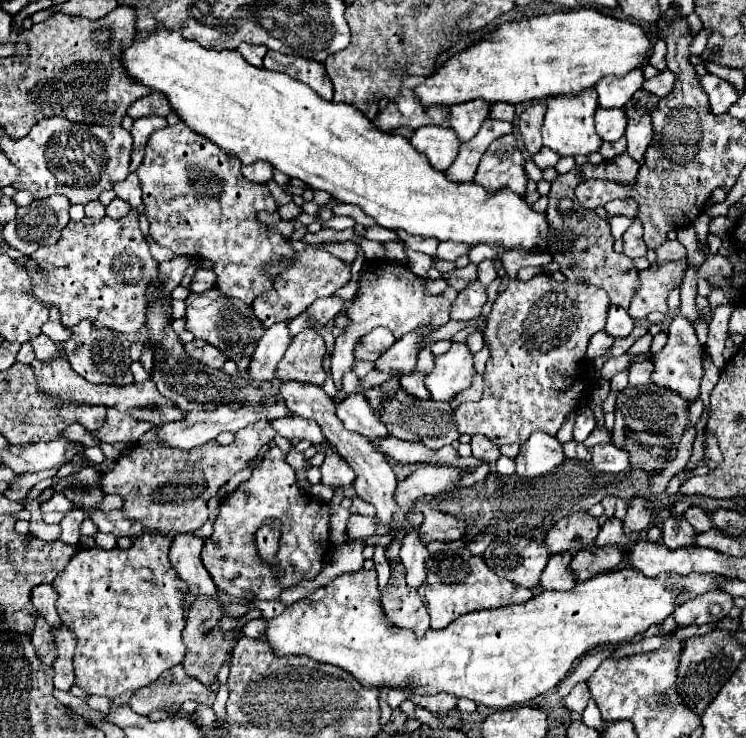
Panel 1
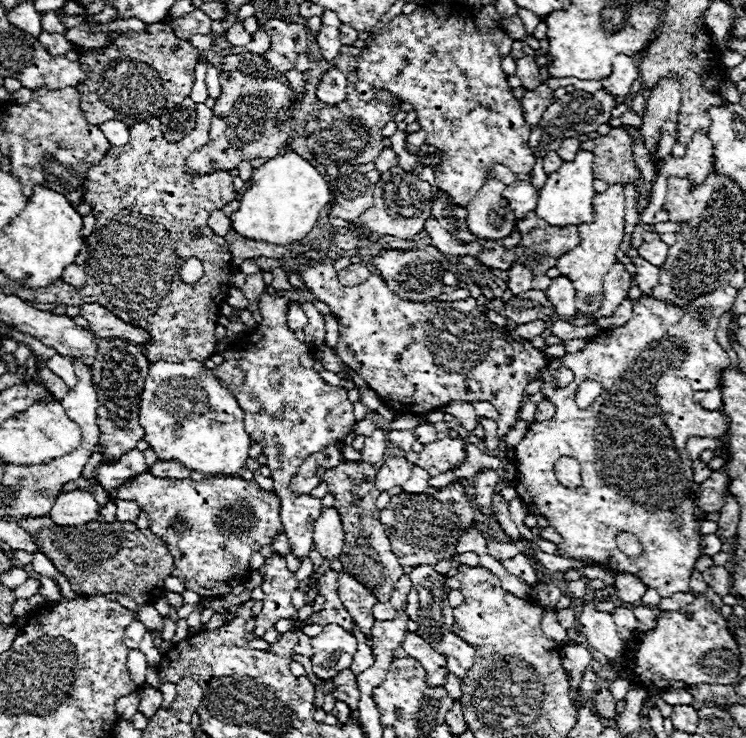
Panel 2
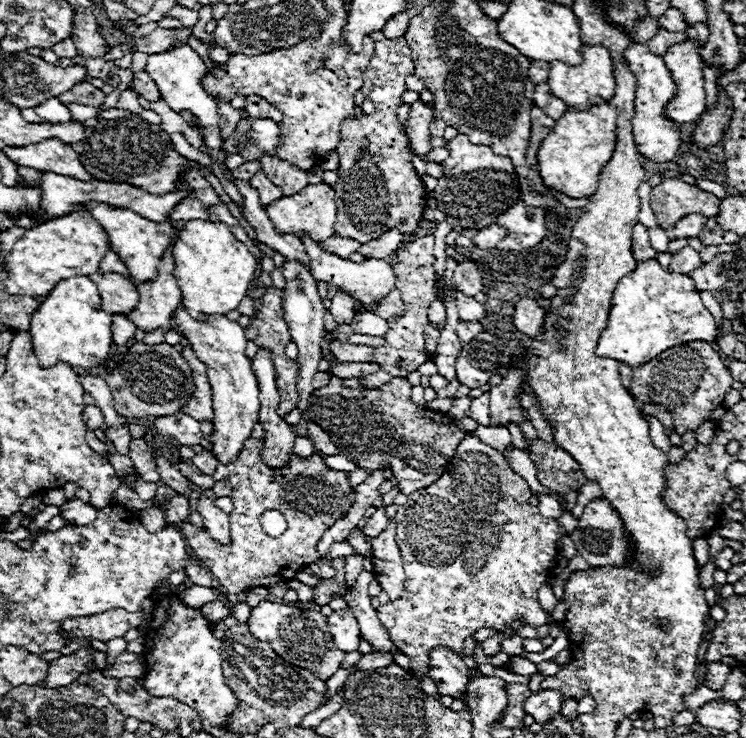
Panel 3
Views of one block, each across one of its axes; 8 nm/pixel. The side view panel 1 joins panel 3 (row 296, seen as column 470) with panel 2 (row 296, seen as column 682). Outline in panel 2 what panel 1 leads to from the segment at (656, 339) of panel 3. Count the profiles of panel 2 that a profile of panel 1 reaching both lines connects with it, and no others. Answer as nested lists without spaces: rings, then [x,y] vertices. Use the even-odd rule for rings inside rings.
[[[612,184],[606,188],[606,192],[594,196],[594,222],[592,224],[580,224],[580,244],[572,250],[560,256],[556,262],[556,268],[562,276],[568,276],[572,280],[572,286],[576,290],[576,308],[580,314],[590,316],[596,312],[602,304],[602,278],[608,274],[612,264],[616,262],[616,252],[624,238],[624,188],[622,184]]]

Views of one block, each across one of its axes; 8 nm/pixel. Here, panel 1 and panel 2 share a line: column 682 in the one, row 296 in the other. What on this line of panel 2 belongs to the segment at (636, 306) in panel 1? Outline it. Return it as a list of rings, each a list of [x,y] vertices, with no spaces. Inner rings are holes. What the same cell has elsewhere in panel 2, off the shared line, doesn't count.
[[[264,294],[260,296],[260,314],[262,322],[246,334],[244,342],[232,342],[228,350],[224,352],[224,362],[218,364],[212,372],[216,372],[216,378],[244,408],[246,414],[252,414],[252,420],[246,420],[246,432],[248,436],[262,446],[262,454],[266,456],[266,466],[272,470],[272,480],[276,482],[276,494],[280,496],[280,518],[284,520],[284,532],[288,536],[288,542],[294,550],[294,556],[300,560],[310,554],[312,550],[312,534],[314,534],[314,522],[322,512],[322,502],[318,498],[312,498],[308,494],[298,494],[290,490],[290,480],[298,472],[298,466],[308,458],[310,454],[318,452],[320,448],[340,442],[346,438],[350,428],[354,426],[354,414],[352,414],[352,402],[348,400],[348,390],[340,386],[326,384],[320,374],[314,370],[316,358],[312,356],[312,348],[306,342],[296,340],[294,332],[286,324],[286,310],[290,300]]]

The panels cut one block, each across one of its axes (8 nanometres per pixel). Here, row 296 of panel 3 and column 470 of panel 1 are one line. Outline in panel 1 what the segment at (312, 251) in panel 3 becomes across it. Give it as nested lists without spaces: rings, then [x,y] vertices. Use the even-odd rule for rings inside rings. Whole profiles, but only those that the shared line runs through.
[[[452,344],[446,354],[434,358],[434,370],[426,376],[424,384],[432,400],[450,402],[456,392],[462,392],[472,384],[472,376],[472,352],[466,344]]]

